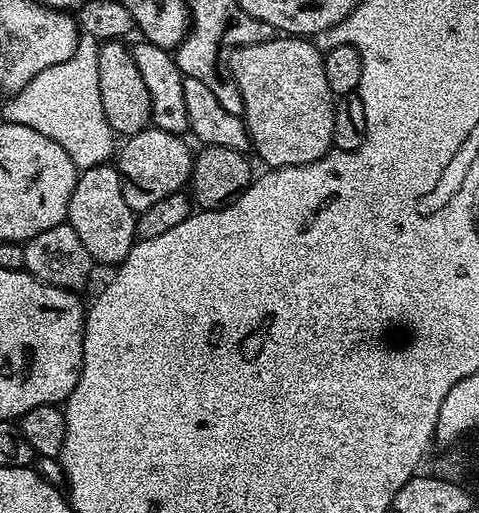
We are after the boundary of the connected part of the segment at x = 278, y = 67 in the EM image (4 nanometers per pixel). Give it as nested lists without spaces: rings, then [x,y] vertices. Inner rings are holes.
[[[274,37],[255,45],[238,47],[227,62],[234,81],[239,85],[239,93],[243,93],[243,118],[252,150],[257,150],[266,168],[307,165],[329,154],[335,129],[335,96],[331,85],[327,85],[327,73],[323,70],[325,57],[316,42],[305,37]]]

